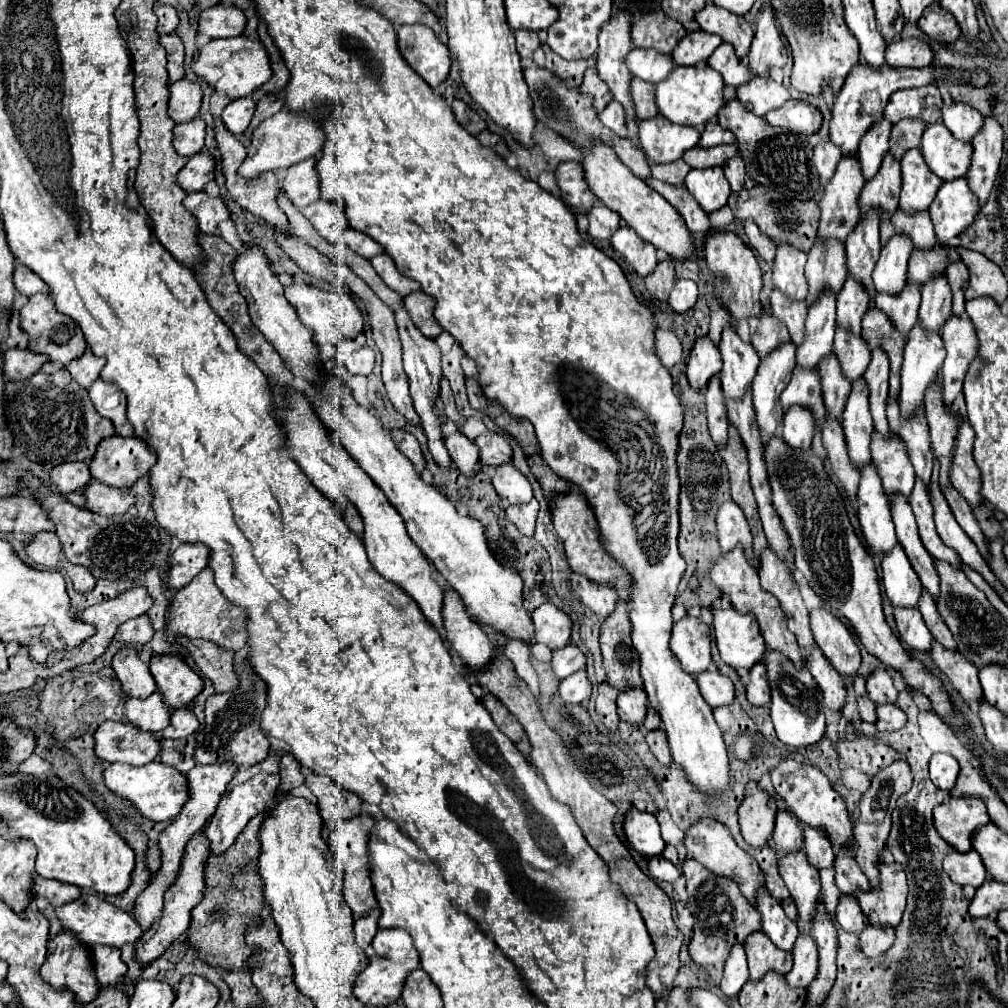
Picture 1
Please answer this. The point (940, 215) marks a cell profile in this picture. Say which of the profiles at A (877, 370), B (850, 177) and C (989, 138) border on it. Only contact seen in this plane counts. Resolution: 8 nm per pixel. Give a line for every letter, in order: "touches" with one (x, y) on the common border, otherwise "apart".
A: apart
B: apart
C: touches (971, 192)

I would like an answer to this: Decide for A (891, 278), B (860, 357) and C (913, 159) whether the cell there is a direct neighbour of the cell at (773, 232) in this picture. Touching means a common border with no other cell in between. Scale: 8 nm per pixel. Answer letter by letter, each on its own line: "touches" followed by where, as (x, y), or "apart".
A: apart
B: apart
C: apart

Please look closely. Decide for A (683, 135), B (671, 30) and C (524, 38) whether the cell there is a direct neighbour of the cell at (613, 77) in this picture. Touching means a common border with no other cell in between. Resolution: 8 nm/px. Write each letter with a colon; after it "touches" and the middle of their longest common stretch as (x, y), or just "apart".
A: touches (637, 133)
B: touches (630, 35)
C: apart

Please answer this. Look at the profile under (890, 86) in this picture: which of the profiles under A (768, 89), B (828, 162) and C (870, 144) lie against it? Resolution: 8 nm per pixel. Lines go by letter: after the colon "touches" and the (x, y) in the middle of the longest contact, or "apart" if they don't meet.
A: apart
B: touches (836, 146)
C: touches (866, 133)

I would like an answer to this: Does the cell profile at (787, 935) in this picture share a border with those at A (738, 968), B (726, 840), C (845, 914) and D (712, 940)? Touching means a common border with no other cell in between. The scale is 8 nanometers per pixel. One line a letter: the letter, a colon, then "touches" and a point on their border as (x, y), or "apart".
A: apart
B: touches (757, 893)
C: apart
D: touches (759, 915)

